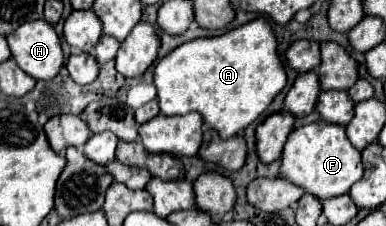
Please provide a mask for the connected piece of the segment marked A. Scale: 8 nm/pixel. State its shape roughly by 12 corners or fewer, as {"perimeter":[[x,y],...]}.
{"perimeter":[[268,20],[154,68],[160,112],[240,134],[286,86]]}

